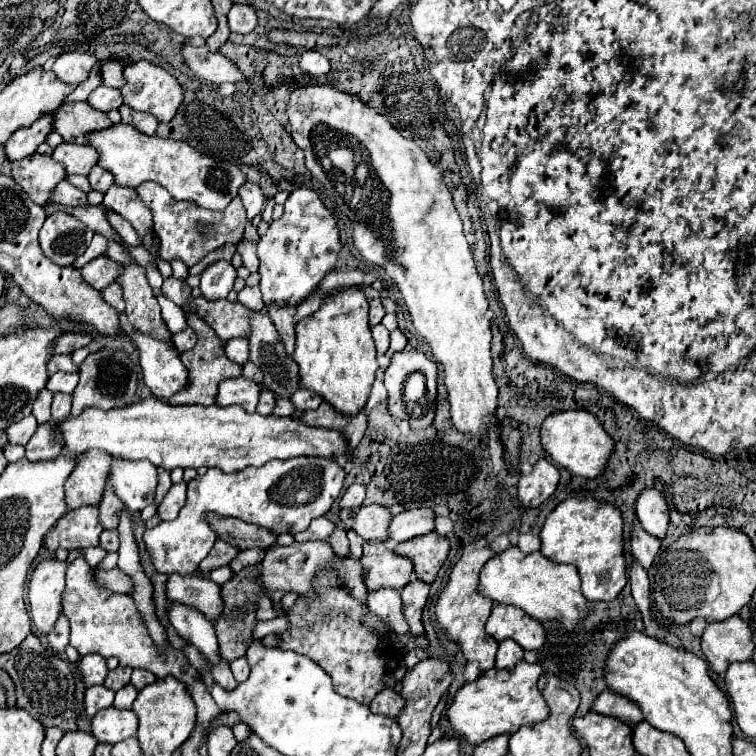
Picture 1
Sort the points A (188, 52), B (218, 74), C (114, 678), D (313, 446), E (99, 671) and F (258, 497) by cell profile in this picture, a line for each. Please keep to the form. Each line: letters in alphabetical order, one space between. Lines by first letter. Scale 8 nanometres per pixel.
A B
C
D
E
F

